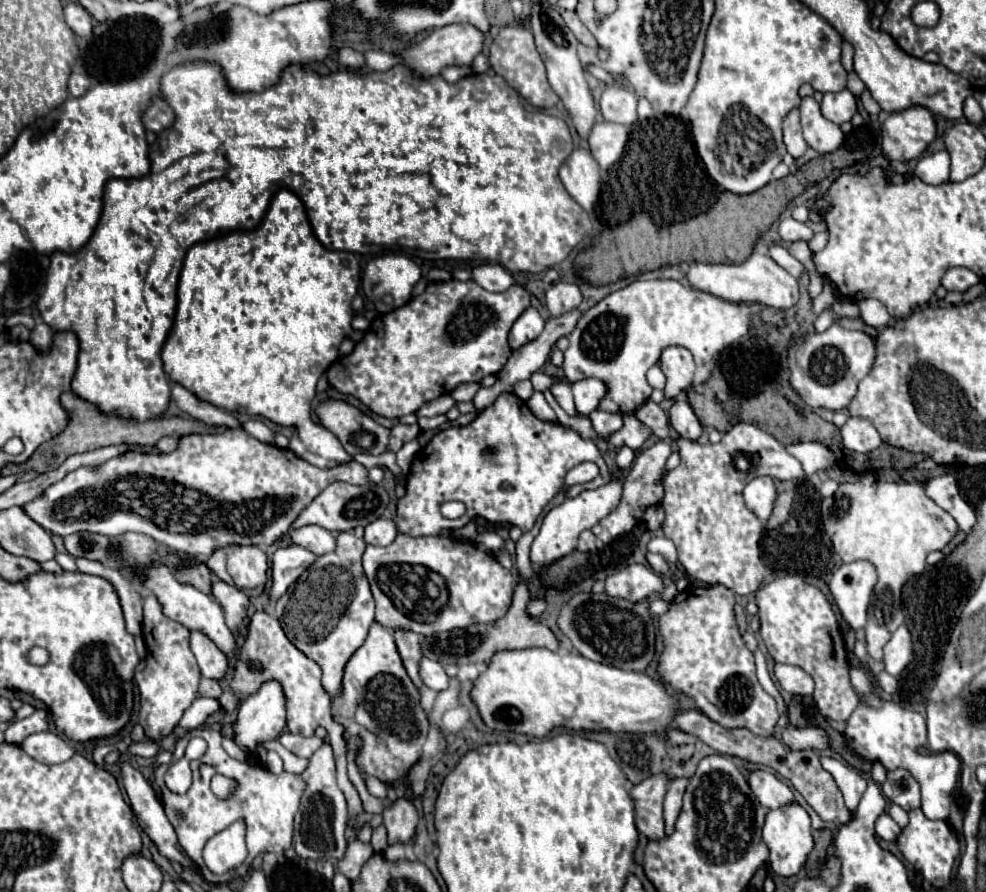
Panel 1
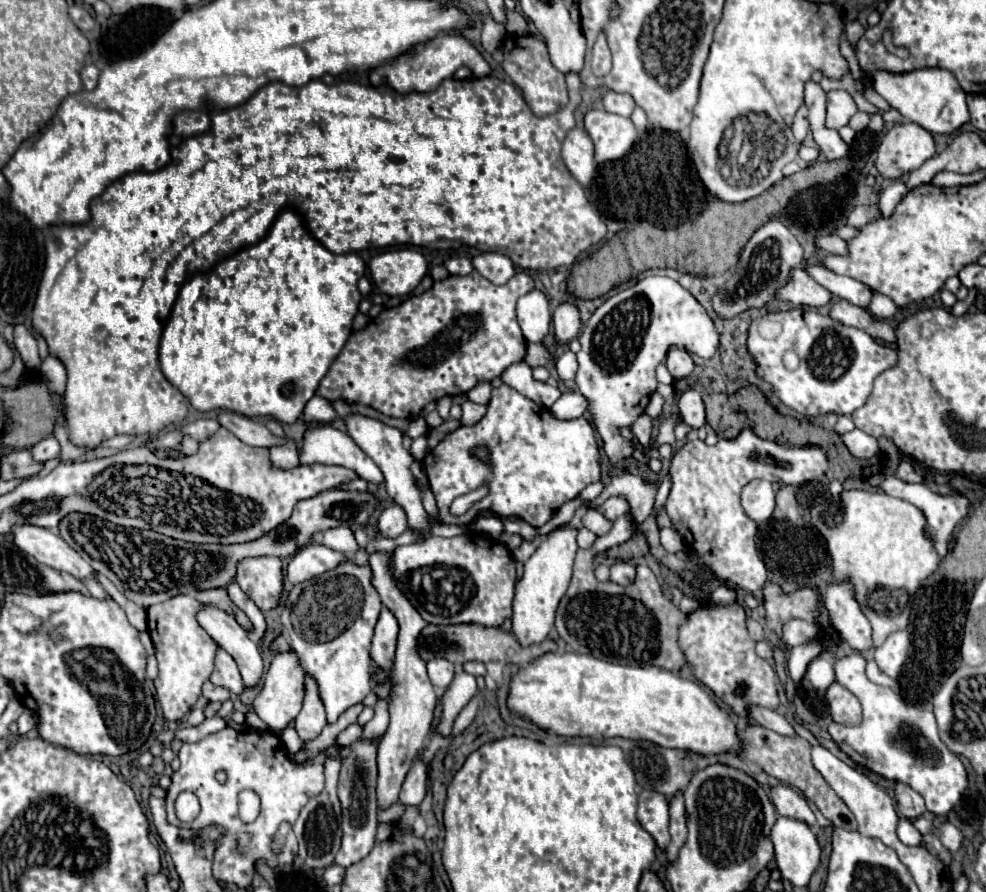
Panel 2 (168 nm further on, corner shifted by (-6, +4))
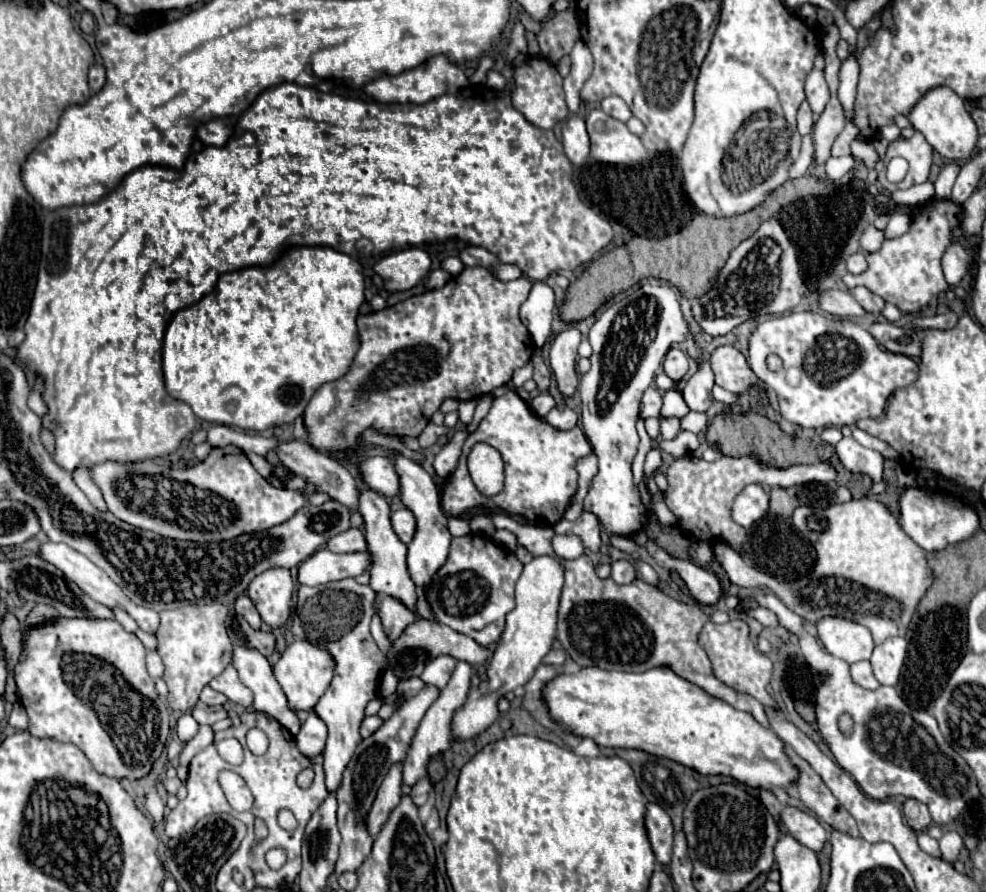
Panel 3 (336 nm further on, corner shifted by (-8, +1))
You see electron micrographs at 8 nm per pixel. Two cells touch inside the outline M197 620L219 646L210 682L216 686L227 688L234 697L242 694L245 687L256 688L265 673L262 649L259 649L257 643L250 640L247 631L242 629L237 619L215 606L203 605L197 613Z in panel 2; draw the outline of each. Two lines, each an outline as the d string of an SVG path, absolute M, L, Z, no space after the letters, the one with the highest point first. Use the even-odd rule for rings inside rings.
M203 605L197 613L200 626L228 652L238 665L246 688L256 688L264 675L264 662L257 643L250 640L237 619L211 605Z
M223 648L217 650L215 668L210 676L210 682L216 686L227 688L234 697L242 694L245 689L236 661Z

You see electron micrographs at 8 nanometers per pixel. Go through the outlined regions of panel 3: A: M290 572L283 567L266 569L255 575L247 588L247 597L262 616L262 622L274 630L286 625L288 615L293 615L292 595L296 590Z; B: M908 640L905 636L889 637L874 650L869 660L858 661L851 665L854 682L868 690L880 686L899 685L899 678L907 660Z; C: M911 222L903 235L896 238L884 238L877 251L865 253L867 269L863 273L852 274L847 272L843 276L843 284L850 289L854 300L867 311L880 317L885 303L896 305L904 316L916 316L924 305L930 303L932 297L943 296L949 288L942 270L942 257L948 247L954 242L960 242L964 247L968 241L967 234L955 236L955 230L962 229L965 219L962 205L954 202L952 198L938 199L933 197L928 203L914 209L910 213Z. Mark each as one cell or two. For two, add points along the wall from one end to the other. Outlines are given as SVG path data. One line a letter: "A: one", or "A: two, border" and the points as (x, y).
A: one
B: two, border (869, 660), (868, 662), (871, 665), (873, 674), (881, 685)
C: two, border (850, 289), (857, 285), (865, 286), (885, 302)

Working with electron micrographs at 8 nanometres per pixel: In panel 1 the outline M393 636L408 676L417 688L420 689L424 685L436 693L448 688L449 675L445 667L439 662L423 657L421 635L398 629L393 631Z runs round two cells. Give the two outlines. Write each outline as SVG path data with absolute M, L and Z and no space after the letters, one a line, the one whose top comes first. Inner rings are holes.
M398 629L393 631L393 636L402 663L408 671L408 676L410 676L414 685L420 689L422 683L419 675L419 662L423 657L423 653L421 653L421 635Z
M421 657L419 662L419 675L422 685L436 693L446 690L449 686L449 675L445 667L430 658Z

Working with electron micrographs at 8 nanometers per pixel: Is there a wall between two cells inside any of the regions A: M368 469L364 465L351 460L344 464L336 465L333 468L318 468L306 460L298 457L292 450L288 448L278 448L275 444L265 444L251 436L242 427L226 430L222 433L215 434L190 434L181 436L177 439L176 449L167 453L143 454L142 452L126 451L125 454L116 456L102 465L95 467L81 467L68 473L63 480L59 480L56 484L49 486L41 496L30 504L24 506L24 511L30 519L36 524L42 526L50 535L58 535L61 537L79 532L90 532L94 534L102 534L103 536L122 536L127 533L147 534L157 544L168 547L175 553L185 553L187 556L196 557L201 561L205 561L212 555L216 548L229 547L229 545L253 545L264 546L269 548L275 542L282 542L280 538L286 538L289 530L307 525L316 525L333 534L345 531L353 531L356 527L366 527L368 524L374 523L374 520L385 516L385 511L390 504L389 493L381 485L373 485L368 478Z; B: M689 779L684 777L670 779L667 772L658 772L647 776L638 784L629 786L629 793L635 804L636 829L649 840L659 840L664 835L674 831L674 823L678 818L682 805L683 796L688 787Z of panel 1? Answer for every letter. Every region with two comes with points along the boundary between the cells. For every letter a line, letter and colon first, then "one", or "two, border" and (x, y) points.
A: two, border (371, 484), (358, 485), (341, 480), (332, 481), (297, 516), (290, 525), (291, 528)
B: two, border (671, 779), (662, 803), (664, 831), (666, 833)

